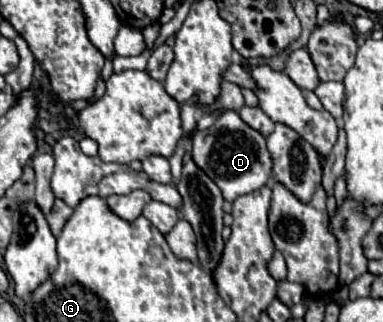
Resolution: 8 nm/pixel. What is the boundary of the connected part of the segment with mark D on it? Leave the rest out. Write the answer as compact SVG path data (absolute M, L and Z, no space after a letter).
M226 110L214 126L194 134L192 158L218 184L222 196L230 202L266 186L272 176L272 156L266 148L266 138L258 130L252 130L234 110Z

